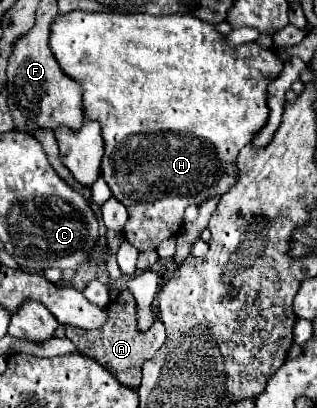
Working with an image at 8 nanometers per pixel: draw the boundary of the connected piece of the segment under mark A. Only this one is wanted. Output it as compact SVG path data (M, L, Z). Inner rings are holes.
M121 291L117 301L113 305L109 305L107 309L109 319L101 329L95 331L83 331L83 329L75 329L75 327L65 327L67 339L71 339L77 347L79 353L95 359L99 365L103 365L107 371L111 371L119 383L137 389L141 385L141 367L145 361L149 361L151 357L155 357L155 353L161 349L163 341L165 341L165 327L159 321L159 315L155 313L155 325L147 331L147 333L139 333L137 329L137 309L135 309L135 299L131 295L131 291Z

